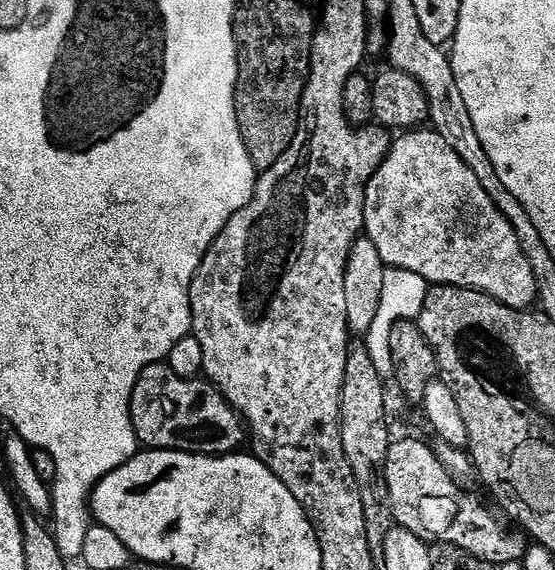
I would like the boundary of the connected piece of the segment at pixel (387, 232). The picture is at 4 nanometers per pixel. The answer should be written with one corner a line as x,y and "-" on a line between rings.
406,131
391,144
384,163
372,175
364,199
364,233
376,243
380,259
391,269
403,269
420,275
431,286
455,285
479,289
492,299
513,309
530,309
535,304
532,263
520,251
520,239
512,231
512,223
492,203
488,191
480,187
480,179
472,175
472,167
433,131

